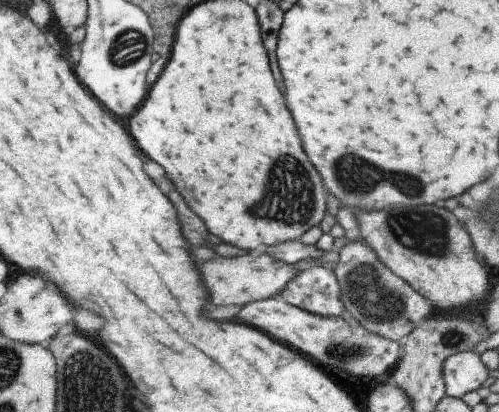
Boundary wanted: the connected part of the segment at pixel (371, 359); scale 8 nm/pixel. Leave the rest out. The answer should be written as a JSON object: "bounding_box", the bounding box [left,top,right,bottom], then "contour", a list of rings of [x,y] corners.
{"bounding_box":[239,295,403,378],"contour":[[[282,295],[248,304],[239,314],[239,320],[257,326],[259,330],[271,334],[279,342],[293,344],[293,348],[301,350],[305,356],[311,356],[323,366],[335,366],[353,372],[361,378],[374,378],[385,374],[387,370],[391,372],[391,368],[395,369],[398,366],[403,355],[403,342],[389,340],[381,334],[373,334],[361,322],[347,316],[325,317],[313,314],[309,310],[289,304]]]}

